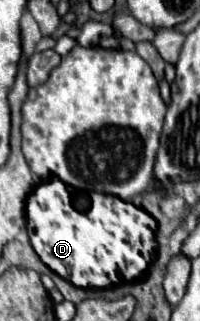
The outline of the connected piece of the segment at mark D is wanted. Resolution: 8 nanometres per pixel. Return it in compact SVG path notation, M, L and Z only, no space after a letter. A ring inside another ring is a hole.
M49 177L41 181L41 185L39 187L35 185L35 189L27 195L25 219L27 219L27 231L29 231L31 245L35 253L41 257L41 261L51 271L55 271L63 279L83 289L89 289L89 287L103 289L103 287L111 287L117 283L135 281L143 277L149 263L155 259L157 221L147 211L115 195L107 195L107 193L95 193L95 191L85 193L83 191L77 197L73 197L67 185L59 181L57 177Z

